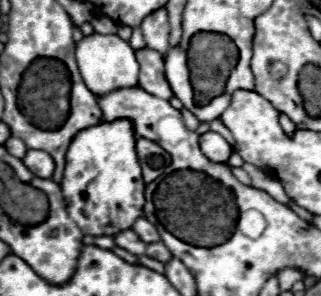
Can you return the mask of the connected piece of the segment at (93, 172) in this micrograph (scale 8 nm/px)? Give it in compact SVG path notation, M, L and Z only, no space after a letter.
M128 120L104 122L78 132L66 154L62 194L70 218L90 236L116 236L142 216L144 180L134 150L134 128Z

